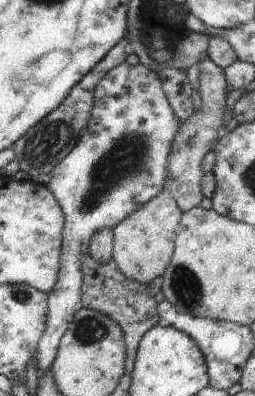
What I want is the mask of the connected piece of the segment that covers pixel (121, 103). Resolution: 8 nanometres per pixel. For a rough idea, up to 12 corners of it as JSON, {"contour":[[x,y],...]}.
{"contour":[[121,64],[45,182],[64,209],[38,373],[83,308],[83,258],[165,191],[180,121]]}

